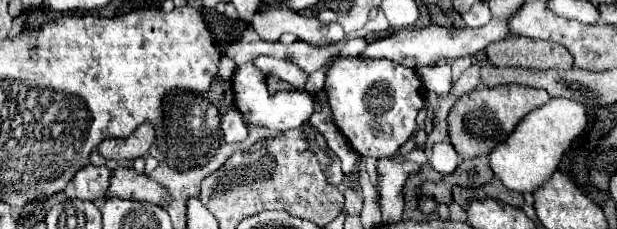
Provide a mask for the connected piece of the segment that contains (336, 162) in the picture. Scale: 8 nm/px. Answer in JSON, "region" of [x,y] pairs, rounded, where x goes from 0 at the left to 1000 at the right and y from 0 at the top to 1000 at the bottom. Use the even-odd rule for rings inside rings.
{"region":[[[548,686],[540,694],[538,716],[528,742],[528,760],[535,803],[549,808],[554,795],[558,760],[553,738],[553,703]]]}

